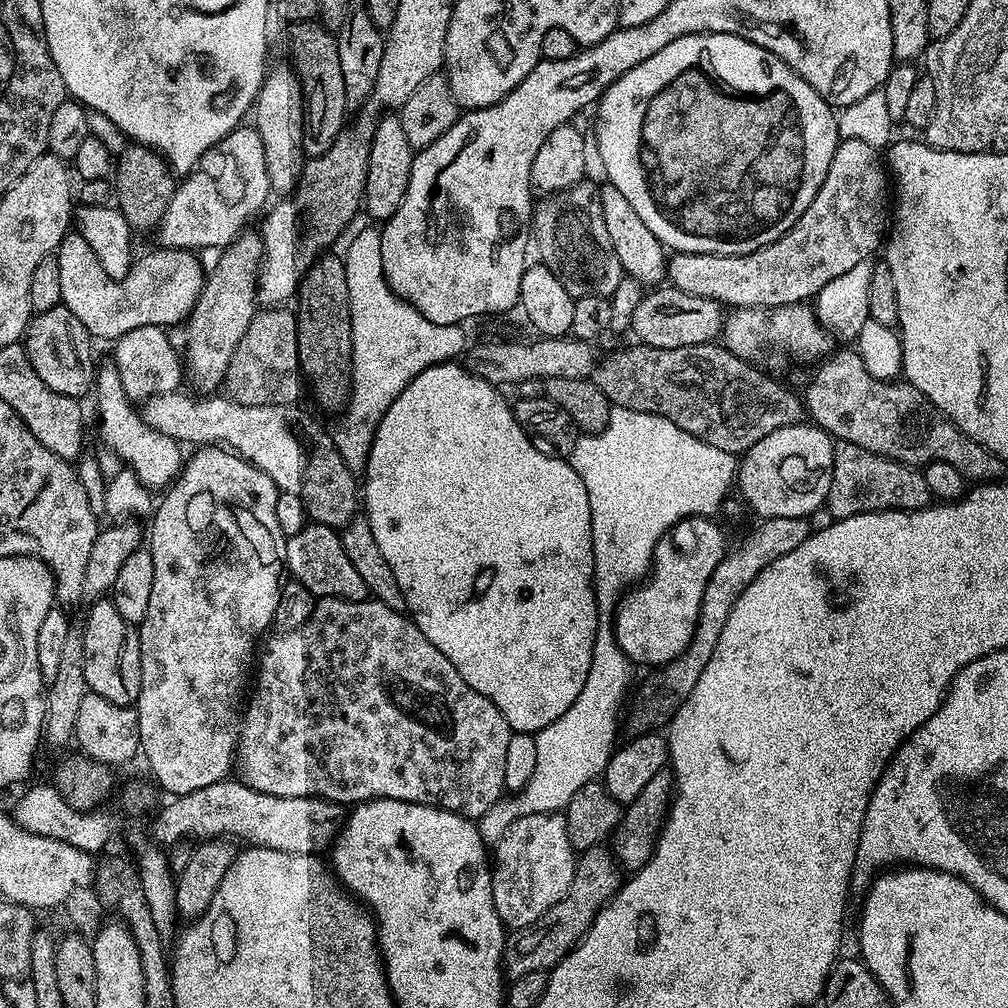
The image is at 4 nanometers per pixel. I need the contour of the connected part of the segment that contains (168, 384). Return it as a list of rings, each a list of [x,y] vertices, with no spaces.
[[[138,326],[115,341],[114,363],[122,378],[124,394],[133,402],[143,402],[152,396],[175,392],[182,384],[182,356],[172,345],[169,333],[159,326]]]

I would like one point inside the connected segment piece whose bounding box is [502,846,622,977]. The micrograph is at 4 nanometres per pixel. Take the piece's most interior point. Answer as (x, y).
(538, 947)

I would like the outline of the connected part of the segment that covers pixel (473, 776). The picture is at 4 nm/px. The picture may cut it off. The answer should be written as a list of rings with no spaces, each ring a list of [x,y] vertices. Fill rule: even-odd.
[[[326,596],[317,599],[314,614],[306,623],[289,632],[277,631],[275,635],[267,637],[268,645],[264,653],[263,648],[259,653],[258,667],[254,672],[256,689],[252,697],[250,692],[243,705],[240,736],[236,739],[234,768],[239,780],[246,786],[256,792],[288,798],[321,796],[324,800],[333,800],[335,804],[345,806],[363,804],[366,800],[401,800],[445,808],[448,812],[459,812],[461,816],[469,818],[484,816],[486,810],[490,810],[490,806],[505,795],[506,758],[510,738],[514,734],[512,729],[508,727],[506,718],[502,718],[502,710],[498,710],[490,698],[478,694],[478,690],[470,690],[470,686],[462,682],[462,674],[454,670],[454,662],[450,662],[450,658],[446,658],[446,654],[442,654],[442,650],[438,650],[438,646],[434,646],[434,642],[430,642],[422,630],[418,630],[411,616],[386,606],[380,600],[342,600],[338,596]]]

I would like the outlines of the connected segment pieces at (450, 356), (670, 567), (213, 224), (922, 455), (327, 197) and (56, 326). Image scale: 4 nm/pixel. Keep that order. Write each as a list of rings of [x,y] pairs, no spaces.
[[[368,226],[372,228],[364,228],[352,241],[348,244],[348,249],[342,252],[342,259],[346,266],[346,290],[348,291],[348,301],[350,302],[350,322],[352,323],[352,390],[348,393],[348,403],[344,405],[342,411],[339,413],[336,428],[331,429],[332,441],[334,446],[338,450],[338,454],[342,454],[342,462],[346,462],[348,469],[354,474],[363,473],[364,467],[368,464],[368,455],[370,454],[370,446],[374,440],[374,434],[376,433],[376,427],[378,422],[382,418],[382,414],[386,414],[386,410],[390,410],[390,406],[394,402],[394,398],[398,398],[398,394],[402,394],[402,390],[406,390],[406,386],[410,386],[410,382],[418,374],[428,371],[428,367],[431,364],[447,364],[455,361],[456,356],[465,351],[466,343],[464,344],[464,328],[458,324],[435,324],[430,322],[423,316],[417,308],[410,306],[404,300],[400,300],[390,290],[390,286],[386,282],[384,277],[384,271],[382,270],[382,242],[380,241],[381,229],[376,226]]]
[[[687,516],[679,520],[668,535],[656,544],[652,555],[652,567],[646,582],[641,582],[631,590],[625,591],[616,606],[614,627],[618,646],[628,655],[633,665],[656,664],[663,666],[679,658],[690,646],[696,623],[700,617],[702,594],[706,590],[706,582],[710,582],[710,574],[724,560],[726,545],[724,532],[716,525],[715,519],[707,516]]]
[[[254,126],[235,128],[202,157],[202,166],[187,173],[177,183],[164,215],[163,247],[227,248],[249,225],[248,219],[269,203],[271,192],[270,178],[266,174],[266,150],[262,150],[258,130]]]
[[[855,350],[838,352],[831,358],[825,359],[815,369],[817,372],[813,374],[812,381],[805,386],[804,392],[802,391],[807,415],[816,427],[837,441],[854,442],[854,446],[862,446],[862,450],[870,450],[874,454],[903,464],[923,466],[933,462],[947,462],[950,466],[954,466],[954,470],[958,470],[958,474],[962,474],[968,482],[996,482],[1005,475],[1005,460],[986,450],[986,446],[974,442],[970,434],[966,434],[953,420],[942,415],[934,406],[934,402],[930,402],[930,398],[922,394],[922,390],[907,382],[875,380],[866,370],[859,352]]]
[[[364,116],[357,124],[349,123],[326,154],[313,156],[305,163],[296,189],[287,198],[277,199],[280,201],[263,213],[264,225],[258,228],[264,243],[264,258],[256,274],[257,305],[278,306],[288,302],[291,296],[293,299],[312,263],[325,250],[331,249],[328,247],[339,238],[340,231],[355,218],[356,211],[361,211],[370,142],[375,129],[373,117]]]
[[[55,304],[50,310],[35,313],[29,319],[28,330],[22,337],[24,349],[28,352],[30,366],[50,386],[50,390],[58,390],[60,394],[84,398],[94,388],[94,381],[98,371],[97,361],[92,361],[92,344],[94,337],[78,322],[75,314],[65,304]]]

